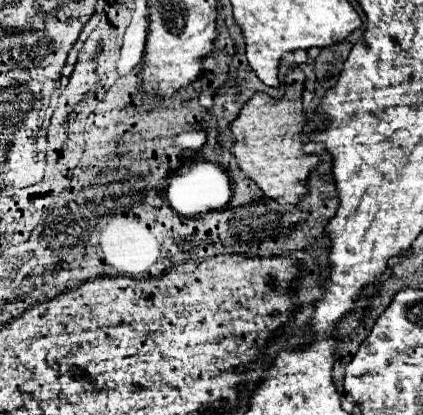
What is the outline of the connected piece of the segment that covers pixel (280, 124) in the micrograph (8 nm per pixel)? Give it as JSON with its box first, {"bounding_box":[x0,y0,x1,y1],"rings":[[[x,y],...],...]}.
{"bounding_box":[230,93,318,203],"rings":[[[254,93],[242,113],[230,123],[230,133],[234,135],[234,145],[230,153],[236,157],[238,167],[252,179],[266,197],[278,203],[298,203],[306,193],[306,177],[316,167],[318,157],[306,155],[300,145],[300,131],[306,123],[300,99],[274,99],[266,93]]]}

